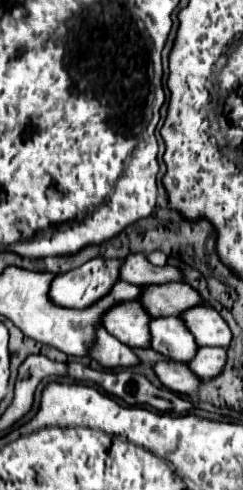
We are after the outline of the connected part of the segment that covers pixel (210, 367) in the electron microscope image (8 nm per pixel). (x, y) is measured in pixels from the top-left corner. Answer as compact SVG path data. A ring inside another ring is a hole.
M200 347L198 357L190 361L190 367L202 379L218 377L226 367L226 349L222 347Z

